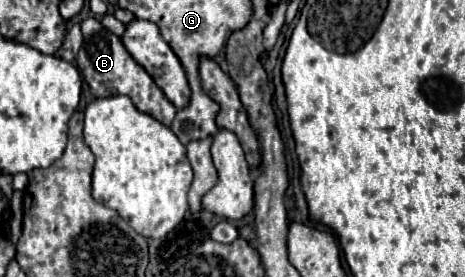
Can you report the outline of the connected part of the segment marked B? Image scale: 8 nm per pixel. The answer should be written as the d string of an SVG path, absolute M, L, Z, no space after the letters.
M86 19L80 23L82 25L82 35L84 43L82 49L78 51L76 63L80 73L84 75L86 83L90 85L90 91L94 97L108 97L108 95L128 95L134 101L134 107L142 113L150 113L156 121L162 121L162 125L170 127L176 107L168 101L168 97L162 93L162 89L152 81L152 77L144 71L142 65L138 65L132 55L124 49L120 37L110 33L108 29L102 27L98 19Z

